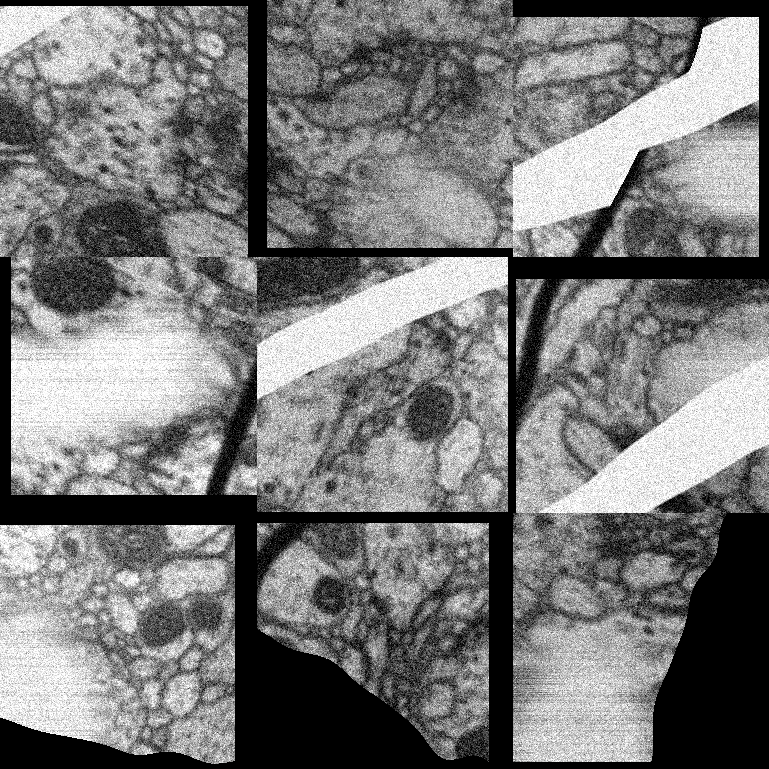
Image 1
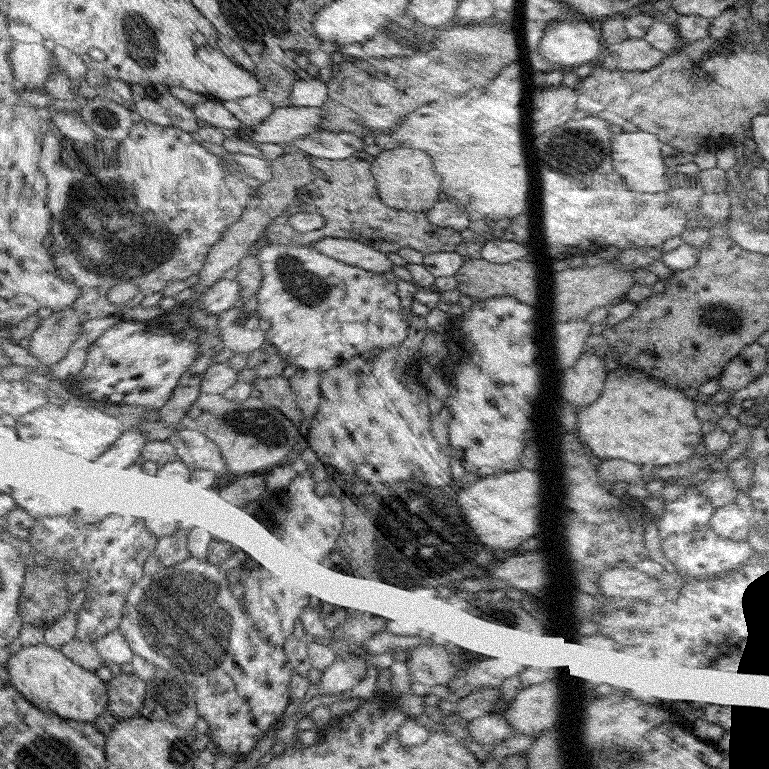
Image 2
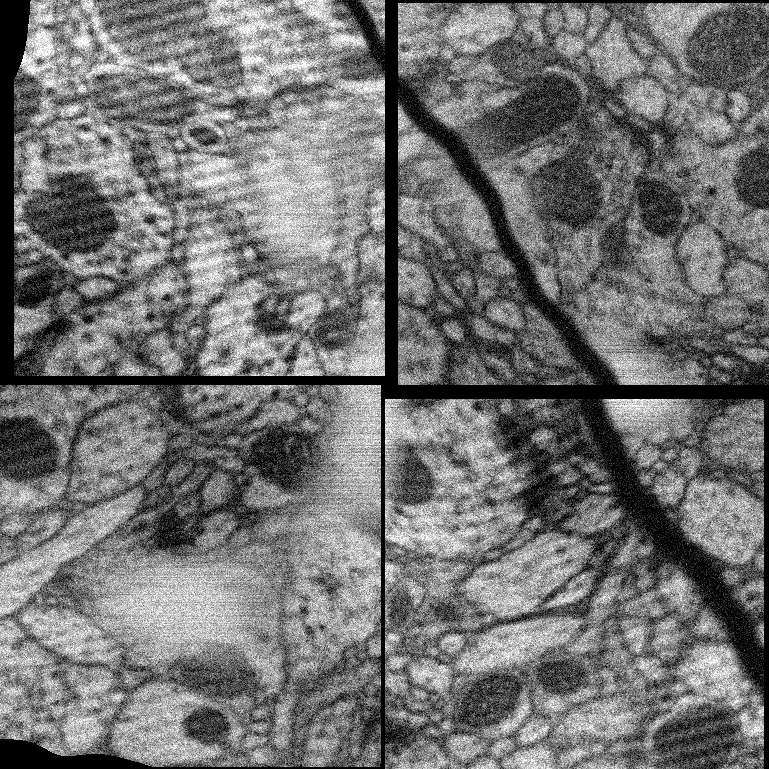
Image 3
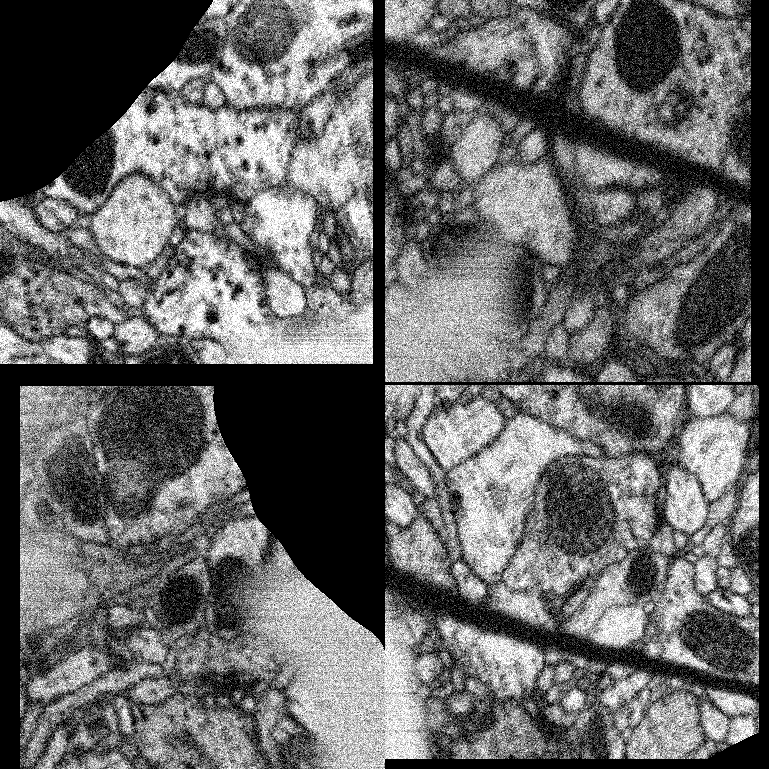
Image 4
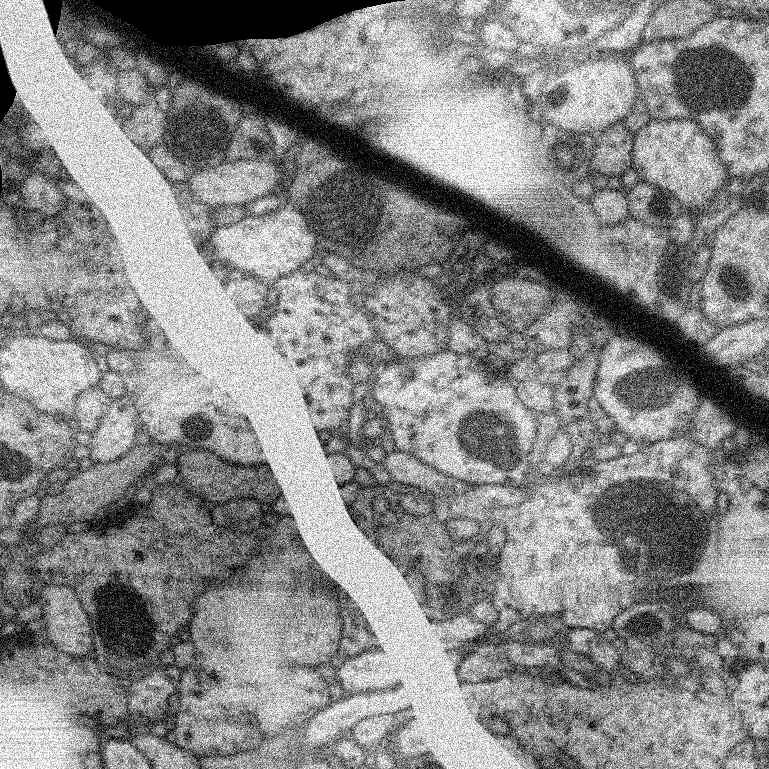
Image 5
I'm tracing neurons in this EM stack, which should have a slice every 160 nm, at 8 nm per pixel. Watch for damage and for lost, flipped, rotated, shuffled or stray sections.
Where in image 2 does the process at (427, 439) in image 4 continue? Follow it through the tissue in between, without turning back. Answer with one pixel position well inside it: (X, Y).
(410, 181)

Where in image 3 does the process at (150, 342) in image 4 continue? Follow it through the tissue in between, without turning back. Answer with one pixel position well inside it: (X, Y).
(219, 491)

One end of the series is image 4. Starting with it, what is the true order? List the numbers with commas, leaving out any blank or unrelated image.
4, 3, 1, 2, 5

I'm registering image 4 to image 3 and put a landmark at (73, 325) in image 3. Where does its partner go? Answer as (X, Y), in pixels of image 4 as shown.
(170, 104)

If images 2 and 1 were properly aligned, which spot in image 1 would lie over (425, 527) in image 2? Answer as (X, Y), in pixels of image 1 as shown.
(144, 232)

